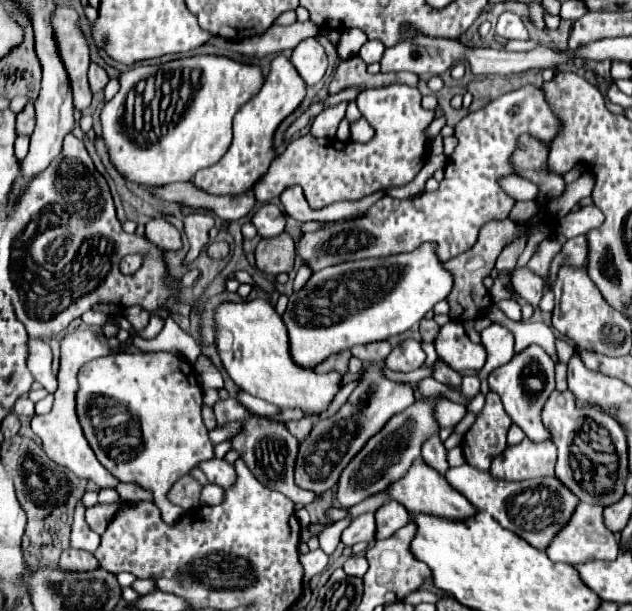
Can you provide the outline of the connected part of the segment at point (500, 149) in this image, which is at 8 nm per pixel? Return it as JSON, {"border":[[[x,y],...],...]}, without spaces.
{"border":[[[527,84],[507,92],[485,104],[481,110],[467,114],[455,126],[455,138],[459,142],[449,156],[445,178],[435,192],[423,192],[413,200],[383,196],[359,218],[347,218],[345,222],[333,222],[317,232],[303,234],[299,256],[303,262],[309,262],[313,270],[319,270],[347,260],[413,252],[421,244],[433,242],[437,258],[447,262],[477,242],[481,226],[491,220],[505,220],[515,206],[515,198],[499,186],[499,180],[517,174],[511,156],[519,148],[519,136],[529,134],[545,146],[551,146],[559,132],[561,120],[549,106],[541,86]]]}

